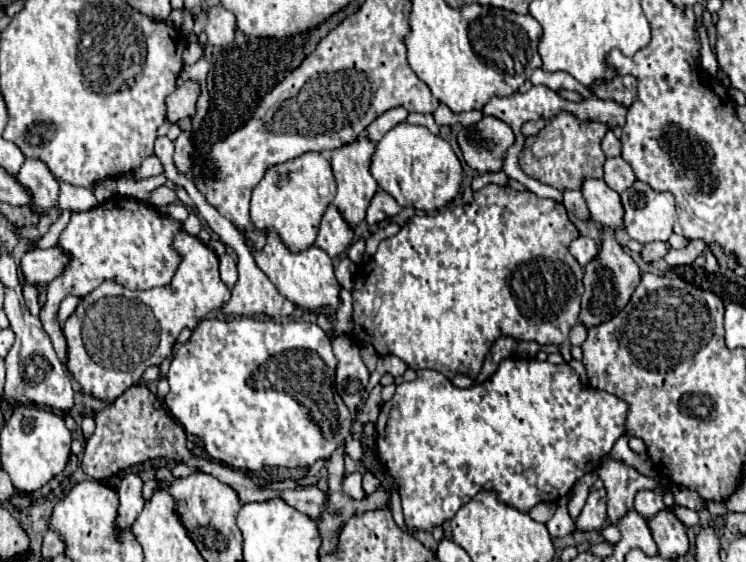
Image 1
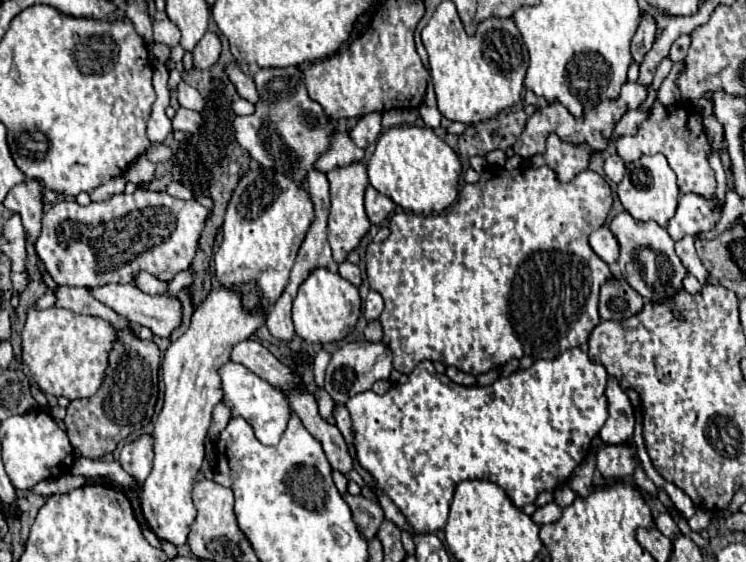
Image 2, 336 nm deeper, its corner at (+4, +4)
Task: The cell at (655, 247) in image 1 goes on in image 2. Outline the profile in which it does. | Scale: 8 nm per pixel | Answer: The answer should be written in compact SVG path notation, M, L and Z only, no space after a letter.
M682 194L678 200L678 210L668 222L668 234L672 240L680 240L684 236L696 236L714 228L720 220L722 206L716 198L704 198L700 194Z

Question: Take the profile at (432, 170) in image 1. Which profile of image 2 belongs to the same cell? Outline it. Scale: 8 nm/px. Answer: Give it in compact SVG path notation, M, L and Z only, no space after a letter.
M428 126L388 128L380 136L376 152L368 162L370 184L380 194L392 198L398 206L412 210L414 214L432 214L448 208L458 196L460 172L462 166L456 152Z

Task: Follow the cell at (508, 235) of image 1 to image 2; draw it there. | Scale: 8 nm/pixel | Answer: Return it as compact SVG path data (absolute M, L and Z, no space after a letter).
M488 166L482 174L478 184L468 184L460 190L458 202L452 206L450 212L442 214L412 214L412 212L400 212L394 214L390 220L390 238L380 242L380 244L370 244L366 250L366 274L370 288L380 292L384 298L384 312L380 314L380 322L384 328L384 342L390 346L394 354L394 368L402 374L410 374L414 366L422 360L432 360L432 362L442 362L444 366L456 366L458 370L464 370L472 376L478 376L482 372L502 368L506 362L512 358L520 360L524 356L532 356L534 360L540 358L558 358L564 350L582 346L590 332L602 322L598 316L598 294L602 284L612 280L610 266L596 256L596 252L588 244L588 236L594 230L598 230L608 212L612 210L612 190L608 182L592 172L584 170L580 172L572 182L560 182L556 172L548 166L542 168L516 168L516 170L506 170L498 166Z

